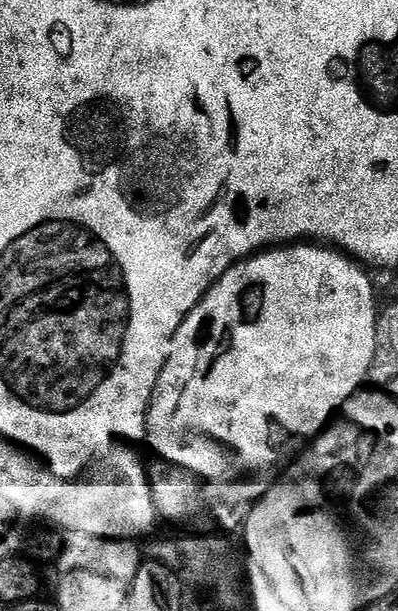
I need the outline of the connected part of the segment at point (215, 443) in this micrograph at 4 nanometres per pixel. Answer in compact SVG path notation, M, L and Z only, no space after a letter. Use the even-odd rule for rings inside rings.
M296 242L237 261L233 267L225 270L225 274L221 274L219 281L203 295L201 302L197 302L195 309L188 314L185 322L181 322L177 334L171 339L171 353L161 370L147 415L146 443L151 444L152 450L171 467L163 485L157 488L157 506L162 513L164 511L173 520L203 520L206 516L212 516L223 528L242 529L246 525L247 515L275 483L280 469L292 458L298 457L332 423L333 417L348 398L366 385L363 383L371 376L377 350L377 326L381 311L381 304L375 301L375 284L366 271L370 272L360 261L334 247L319 242Z

